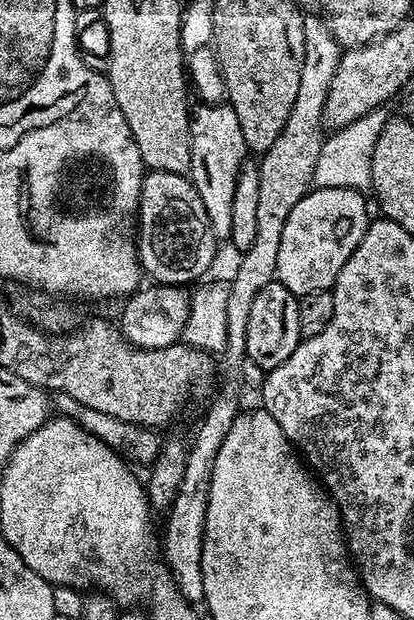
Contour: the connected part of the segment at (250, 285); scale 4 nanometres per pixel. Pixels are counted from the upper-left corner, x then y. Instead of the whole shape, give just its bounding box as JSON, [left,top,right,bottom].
[161,16,341,604]

